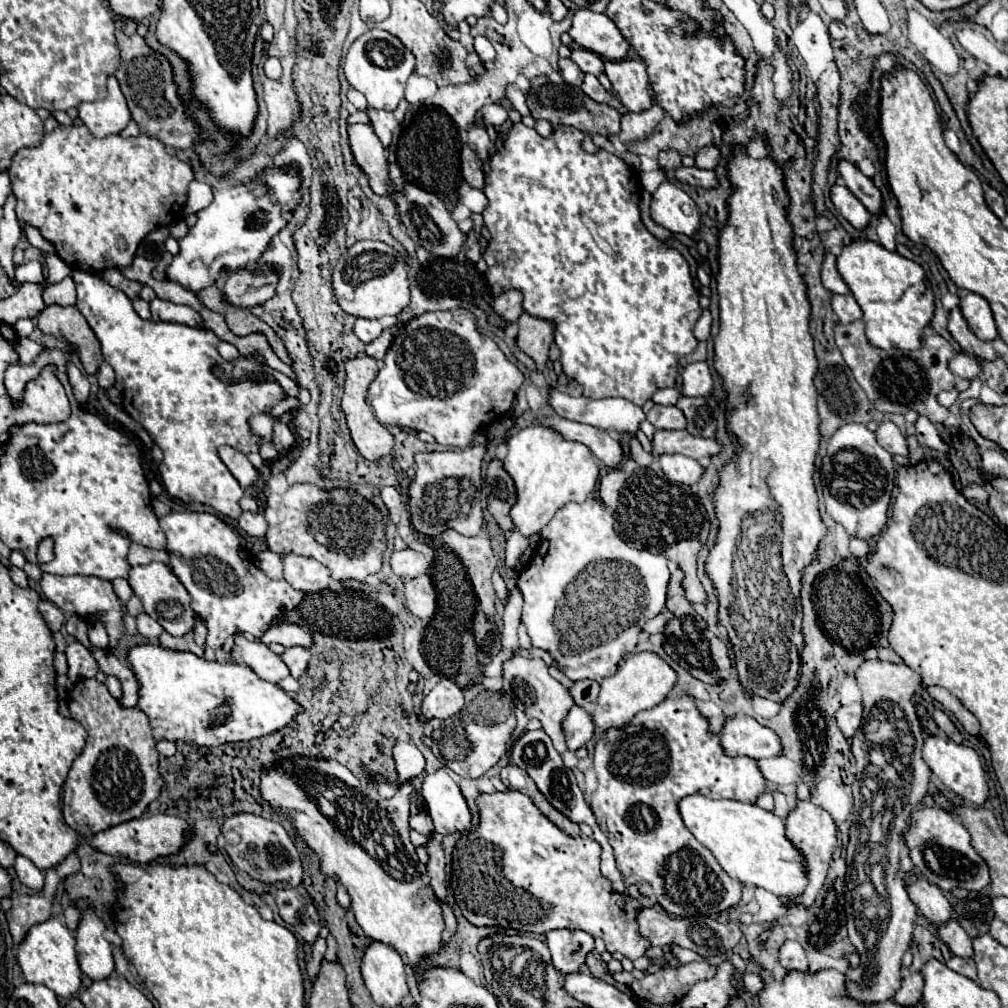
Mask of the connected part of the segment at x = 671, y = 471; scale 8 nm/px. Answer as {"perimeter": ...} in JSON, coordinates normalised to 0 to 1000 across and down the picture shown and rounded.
{"perimeter":[[[658,451],[656,465],[664,477],[674,481],[688,481],[697,471],[697,463],[689,455],[678,451]]]}

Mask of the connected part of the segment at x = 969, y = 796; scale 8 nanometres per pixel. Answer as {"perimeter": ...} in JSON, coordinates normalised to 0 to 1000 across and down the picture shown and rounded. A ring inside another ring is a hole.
{"perimeter":[[[924,729],[924,731],[918,733],[916,753],[922,759],[922,763],[934,773],[934,777],[939,783],[943,783],[945,787],[949,787],[957,797],[975,799],[975,795],[981,789],[981,781],[979,781],[979,775],[977,775],[973,753],[971,753],[971,749],[963,741],[949,739],[949,737],[945,737],[938,729]]]}

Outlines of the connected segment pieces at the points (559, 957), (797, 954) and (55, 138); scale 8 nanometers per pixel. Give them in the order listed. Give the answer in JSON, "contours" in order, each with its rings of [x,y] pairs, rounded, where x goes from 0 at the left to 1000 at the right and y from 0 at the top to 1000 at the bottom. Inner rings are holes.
{"contours":[[[[551,922],[541,926],[541,938],[547,945],[549,959],[555,965],[564,967],[580,957],[582,947],[588,943],[588,930],[574,922]]],[[[779,934],[779,938],[773,943],[773,955],[781,961],[781,963],[801,963],[801,951],[799,951],[799,943],[791,934]]],[[[59,124],[53,132],[45,134],[43,140],[37,146],[19,148],[19,152],[13,156],[13,162],[11,162],[11,168],[9,168],[9,176],[11,176],[11,182],[13,182],[13,191],[17,195],[17,217],[21,221],[25,221],[25,223],[37,225],[41,229],[41,233],[55,243],[57,253],[68,265],[82,267],[82,269],[104,269],[104,267],[112,267],[112,265],[116,265],[116,267],[118,265],[128,265],[130,259],[132,259],[132,253],[134,253],[134,249],[136,249],[136,245],[140,241],[140,237],[146,231],[150,231],[156,225],[162,225],[162,223],[168,223],[168,221],[176,219],[176,215],[178,215],[178,199],[180,199],[180,203],[184,201],[186,186],[191,180],[189,166],[186,162],[178,160],[174,154],[166,152],[164,146],[158,144],[158,140],[154,140],[152,136],[146,136],[144,132],[140,132],[138,136],[128,136],[128,138],[122,138],[118,134],[108,134],[108,136],[96,138],[96,136],[90,136],[90,132],[86,132],[86,128],[82,124],[74,124],[74,126]]]]}

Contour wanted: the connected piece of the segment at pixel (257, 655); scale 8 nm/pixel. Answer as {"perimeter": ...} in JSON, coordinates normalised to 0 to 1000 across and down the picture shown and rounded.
{"perimeter":[[[235,630],[227,650],[229,650],[231,658],[251,664],[251,668],[255,668],[263,676],[275,678],[277,674],[287,670],[287,664],[285,664],[285,660],[281,660],[279,652],[273,650],[259,636],[251,636],[241,630]]]}

